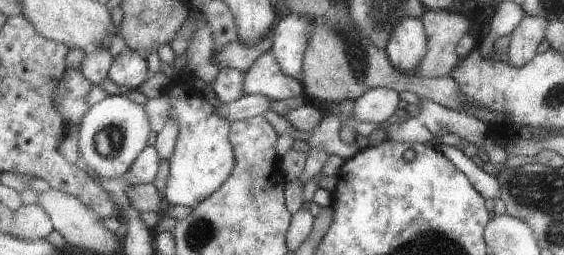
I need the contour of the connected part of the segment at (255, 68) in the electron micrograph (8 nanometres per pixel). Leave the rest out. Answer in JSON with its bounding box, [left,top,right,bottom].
[247,47,305,100]

